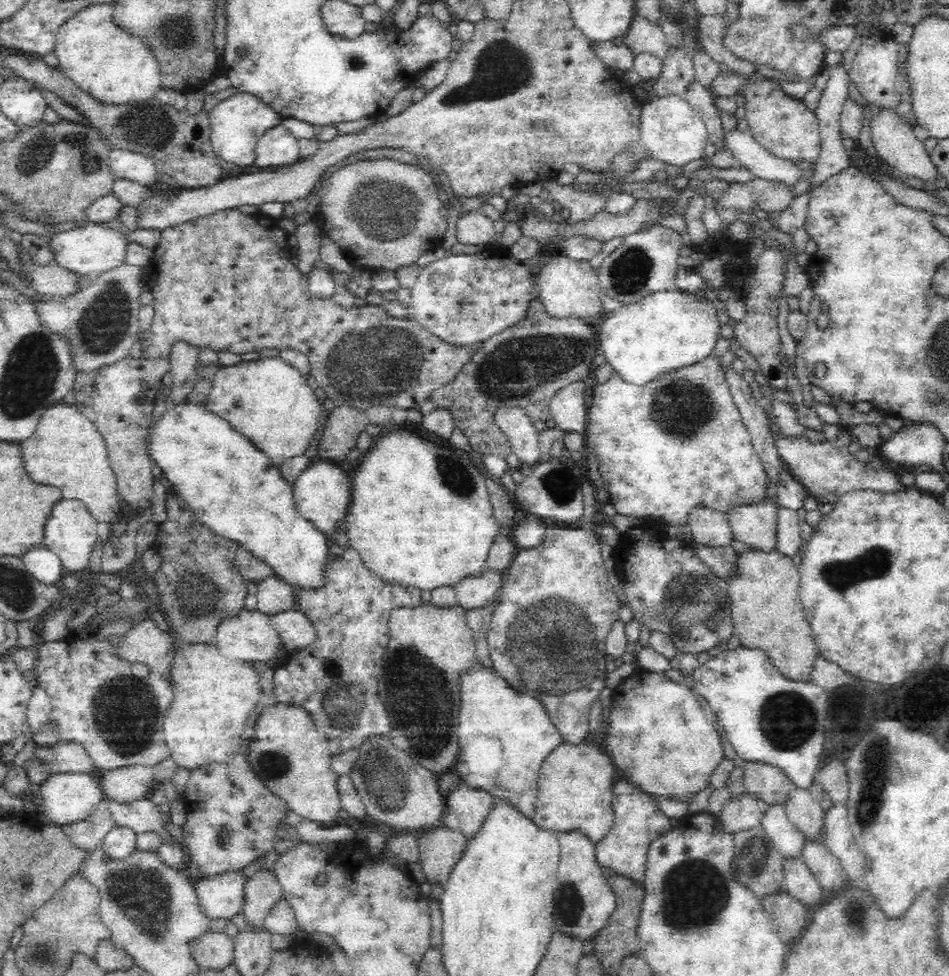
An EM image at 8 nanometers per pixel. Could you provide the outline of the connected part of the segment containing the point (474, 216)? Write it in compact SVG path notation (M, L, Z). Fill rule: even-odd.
M470 211L457 220L456 240L458 244L487 245L494 242L495 237L493 221L480 212Z

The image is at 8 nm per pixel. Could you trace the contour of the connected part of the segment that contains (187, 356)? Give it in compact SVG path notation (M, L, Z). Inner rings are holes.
M176 343L174 351L168 358L169 371L172 374L172 384L169 387L169 396L173 400L180 400L188 396L200 380L198 374L199 351L186 343Z

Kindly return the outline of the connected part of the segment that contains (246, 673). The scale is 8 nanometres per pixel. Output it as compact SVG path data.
M179 641L172 678L174 678L174 684L172 684L174 700L164 716L163 728L165 741L176 766L191 771L207 764L232 762L234 755L238 753L246 738L244 726L246 726L250 710L260 696L258 673L253 665L244 661L236 662L227 659L213 643Z

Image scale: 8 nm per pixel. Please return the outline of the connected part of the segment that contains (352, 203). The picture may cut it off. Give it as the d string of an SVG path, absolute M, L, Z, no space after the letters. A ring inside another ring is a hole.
M388 154L380 158L366 156L352 160L334 170L323 184L316 186L316 190L321 196L318 217L324 220L324 231L335 243L340 256L352 264L382 265L395 271L403 265L414 263L428 251L428 245L444 236L447 228L448 204L443 199L452 194L447 179L438 178L435 170L428 172L423 167L402 162Z

